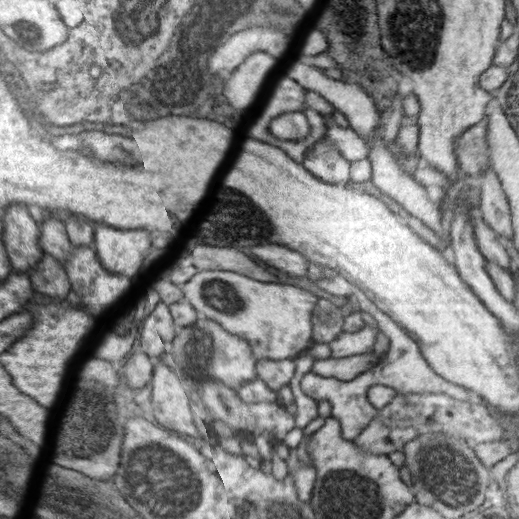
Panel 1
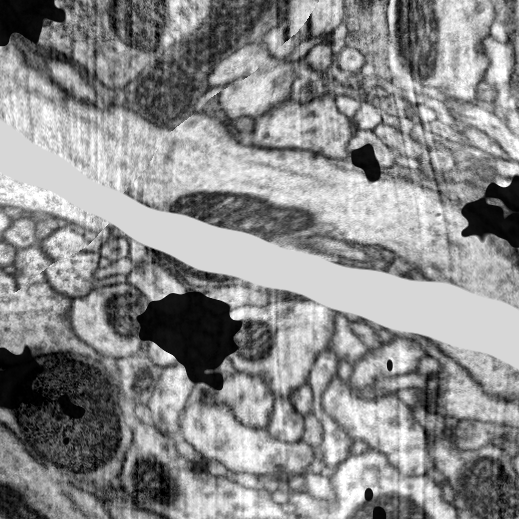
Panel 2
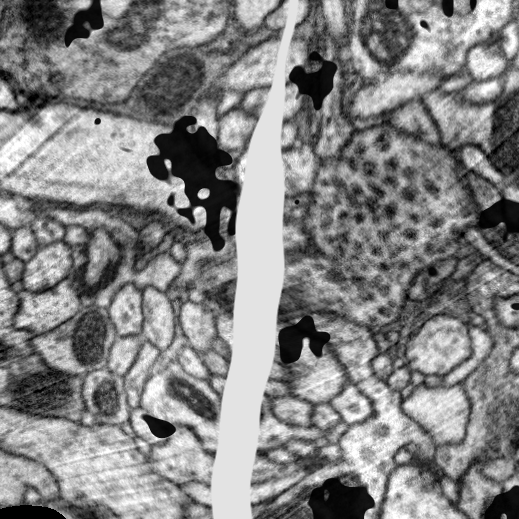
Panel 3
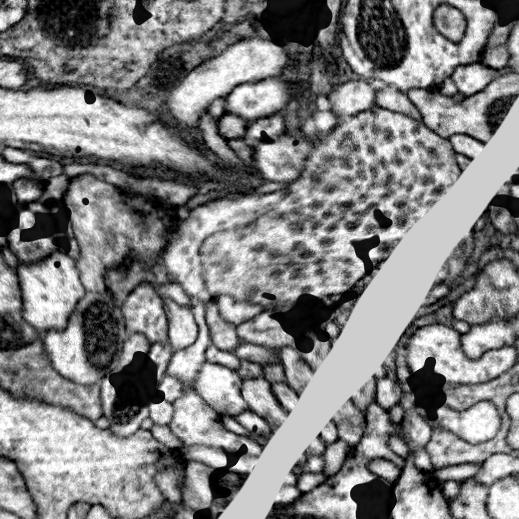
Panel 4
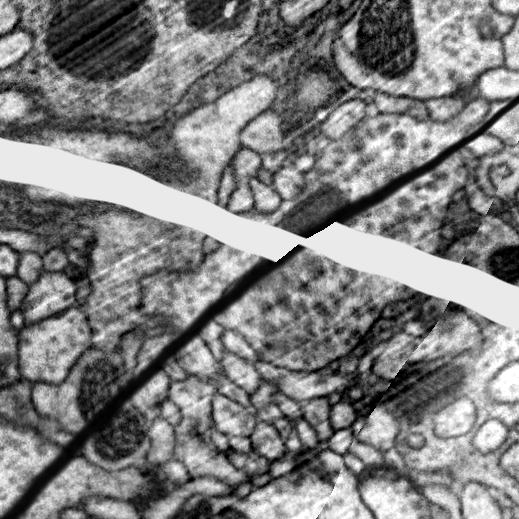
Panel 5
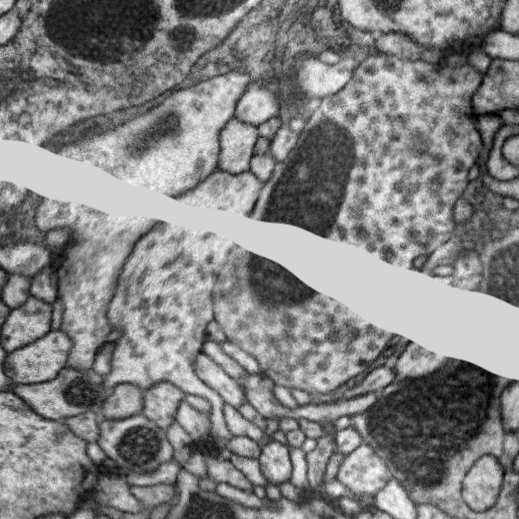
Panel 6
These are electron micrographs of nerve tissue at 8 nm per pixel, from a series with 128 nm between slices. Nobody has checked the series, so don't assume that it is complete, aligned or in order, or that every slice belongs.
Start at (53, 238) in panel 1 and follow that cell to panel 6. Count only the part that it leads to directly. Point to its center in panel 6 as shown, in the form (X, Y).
(16, 293)

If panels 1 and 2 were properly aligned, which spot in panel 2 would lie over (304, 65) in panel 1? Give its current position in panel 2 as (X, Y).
(347, 81)

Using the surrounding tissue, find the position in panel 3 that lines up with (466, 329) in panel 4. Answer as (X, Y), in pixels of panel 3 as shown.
(471, 310)

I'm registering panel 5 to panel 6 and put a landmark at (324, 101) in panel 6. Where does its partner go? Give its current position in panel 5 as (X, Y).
(322, 151)

